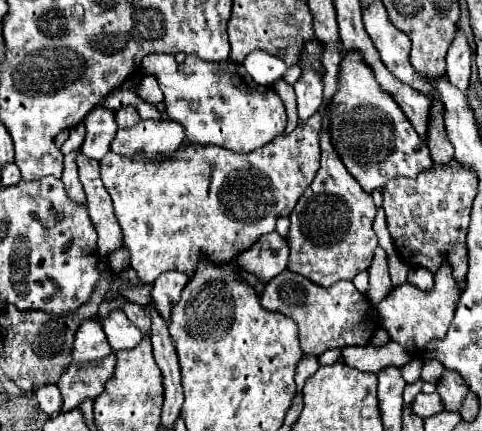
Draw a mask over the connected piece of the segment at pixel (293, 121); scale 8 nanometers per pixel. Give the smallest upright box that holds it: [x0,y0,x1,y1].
[273,78,298,135]

